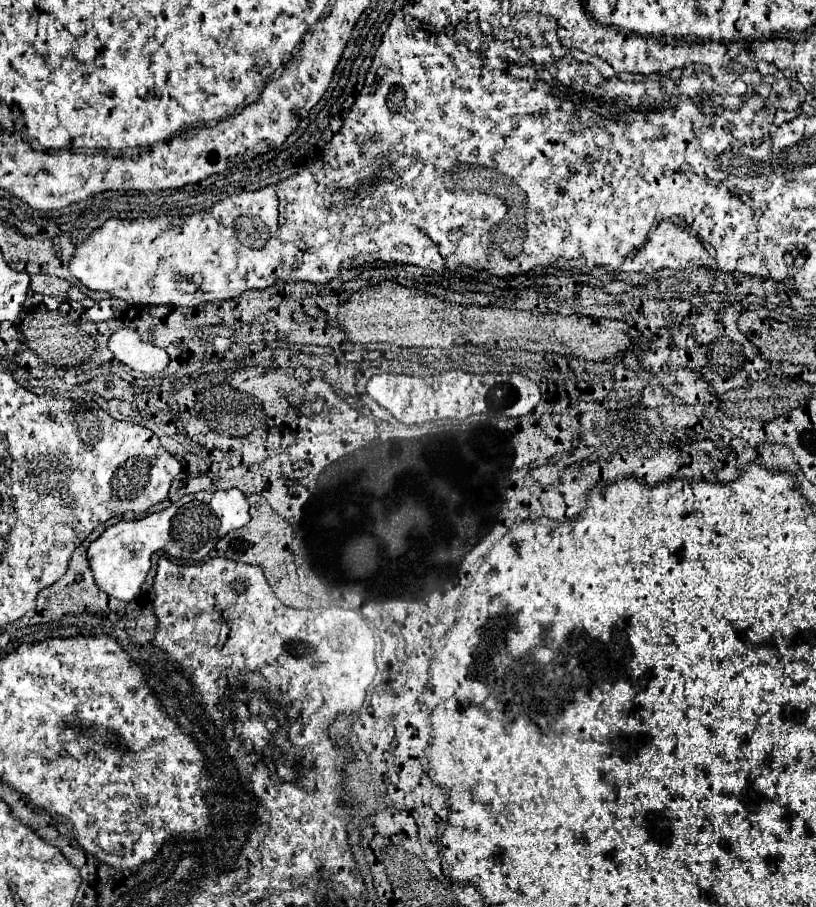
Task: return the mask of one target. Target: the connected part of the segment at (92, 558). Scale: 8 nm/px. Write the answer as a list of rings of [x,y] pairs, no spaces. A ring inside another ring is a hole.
[[[232,488],[226,492],[198,492],[196,496],[182,496],[166,510],[154,512],[140,520],[118,522],[108,526],[104,534],[88,548],[88,562],[94,572],[96,586],[112,598],[122,602],[136,600],[140,586],[150,568],[150,556],[158,550],[178,550],[178,560],[200,562],[216,546],[216,542],[230,530],[238,530],[250,522],[246,496]]]

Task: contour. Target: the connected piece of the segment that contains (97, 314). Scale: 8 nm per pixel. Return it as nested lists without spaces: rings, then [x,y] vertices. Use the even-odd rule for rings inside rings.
[[[98,302],[96,306],[88,308],[84,312],[84,316],[90,320],[90,322],[102,322],[102,320],[108,320],[112,316],[112,308],[106,306],[106,302]]]

